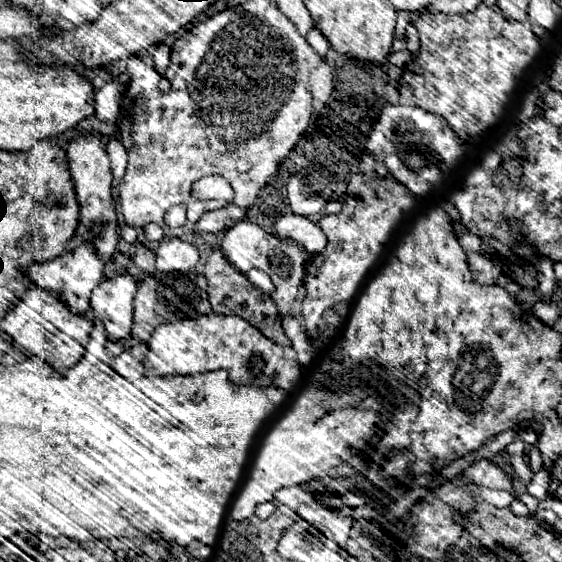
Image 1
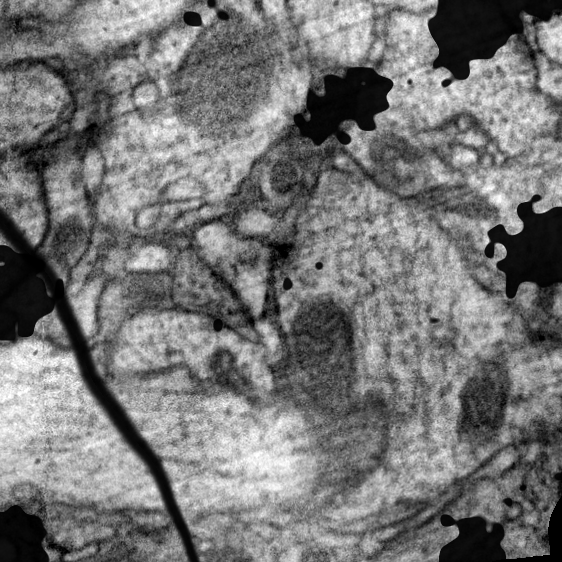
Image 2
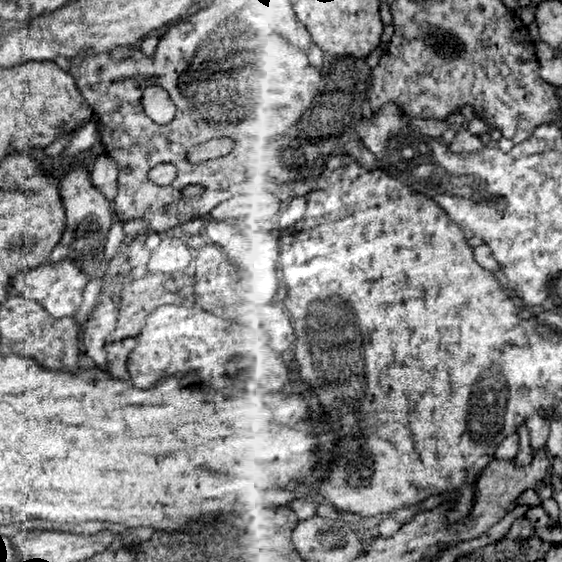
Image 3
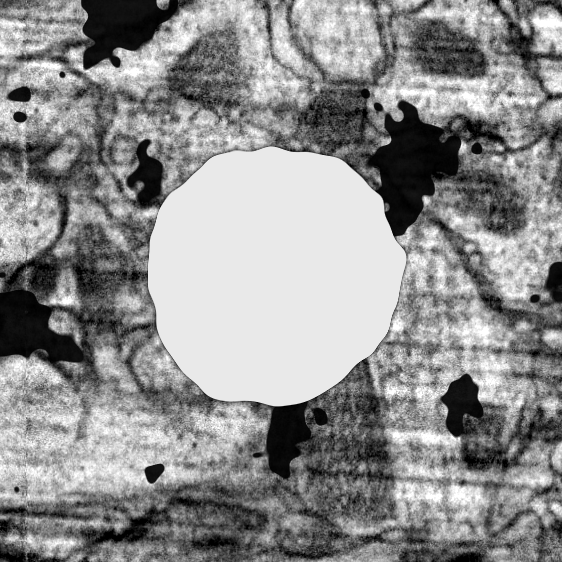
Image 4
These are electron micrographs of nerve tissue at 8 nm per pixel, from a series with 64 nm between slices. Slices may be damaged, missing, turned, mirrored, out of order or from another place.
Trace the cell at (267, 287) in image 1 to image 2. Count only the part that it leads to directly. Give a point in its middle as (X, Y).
(225, 269)

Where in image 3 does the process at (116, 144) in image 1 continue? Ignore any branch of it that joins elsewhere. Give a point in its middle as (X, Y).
(105, 175)

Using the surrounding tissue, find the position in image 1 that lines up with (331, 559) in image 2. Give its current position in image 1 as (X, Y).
(327, 530)

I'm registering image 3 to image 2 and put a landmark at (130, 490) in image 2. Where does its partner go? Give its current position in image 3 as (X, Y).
(112, 511)

